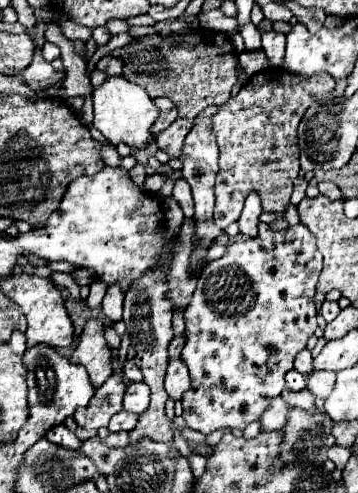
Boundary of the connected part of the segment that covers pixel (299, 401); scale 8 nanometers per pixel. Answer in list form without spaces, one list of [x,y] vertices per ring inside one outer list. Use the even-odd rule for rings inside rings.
[[[307,389],[287,391],[287,393],[283,393],[283,397],[285,397],[293,407],[299,407],[299,409],[311,409],[311,405],[313,405],[313,395],[309,395]]]

